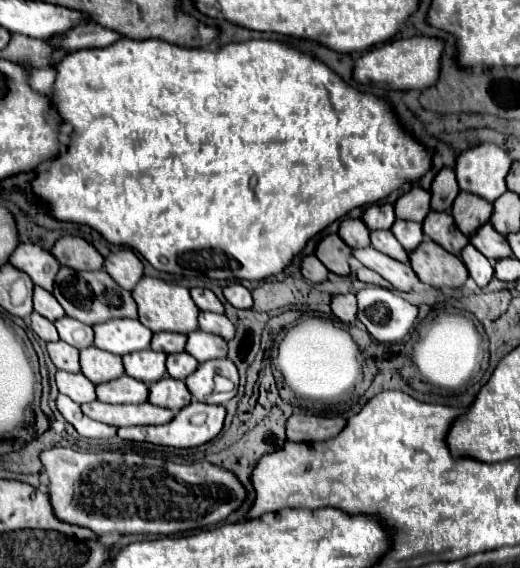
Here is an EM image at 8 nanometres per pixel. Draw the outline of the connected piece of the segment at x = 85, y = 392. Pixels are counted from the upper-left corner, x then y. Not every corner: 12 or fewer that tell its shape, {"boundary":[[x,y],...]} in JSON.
{"boundary":[[56,372],[56,386],[78,404],[96,400],[84,374]]}

